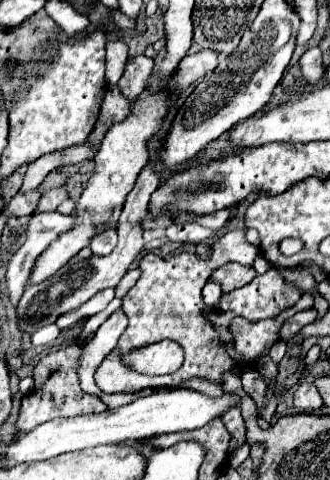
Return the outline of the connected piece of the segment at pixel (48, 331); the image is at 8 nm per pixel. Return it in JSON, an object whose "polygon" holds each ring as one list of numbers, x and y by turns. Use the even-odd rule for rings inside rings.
{"polygon":[[47,324,43,328,39,328,35,334,33,334,33,346,45,346,45,344,51,344,55,342,55,338,59,336,59,328,55,324]]}

